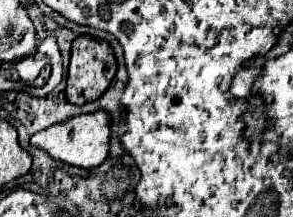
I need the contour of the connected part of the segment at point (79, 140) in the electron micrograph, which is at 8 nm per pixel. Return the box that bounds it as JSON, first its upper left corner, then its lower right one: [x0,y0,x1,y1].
[30,109,110,169]

